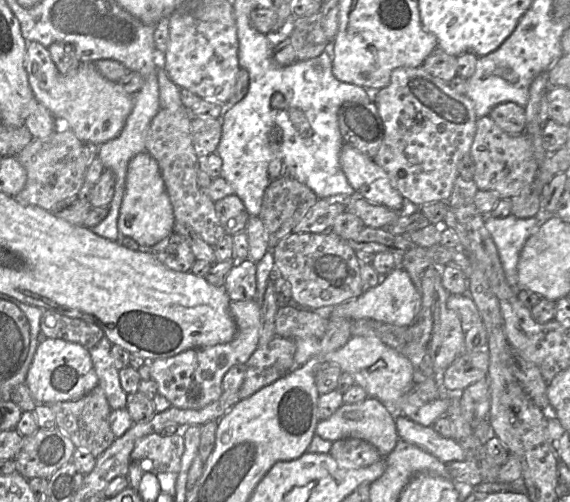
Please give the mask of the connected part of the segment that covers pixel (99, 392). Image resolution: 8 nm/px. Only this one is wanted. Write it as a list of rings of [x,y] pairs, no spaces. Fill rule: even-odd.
[[[98,385],[77,400],[53,402],[47,405],[55,414],[56,427],[72,441],[76,448],[85,448],[93,456],[98,457],[116,439],[108,420],[111,408],[103,389]]]

